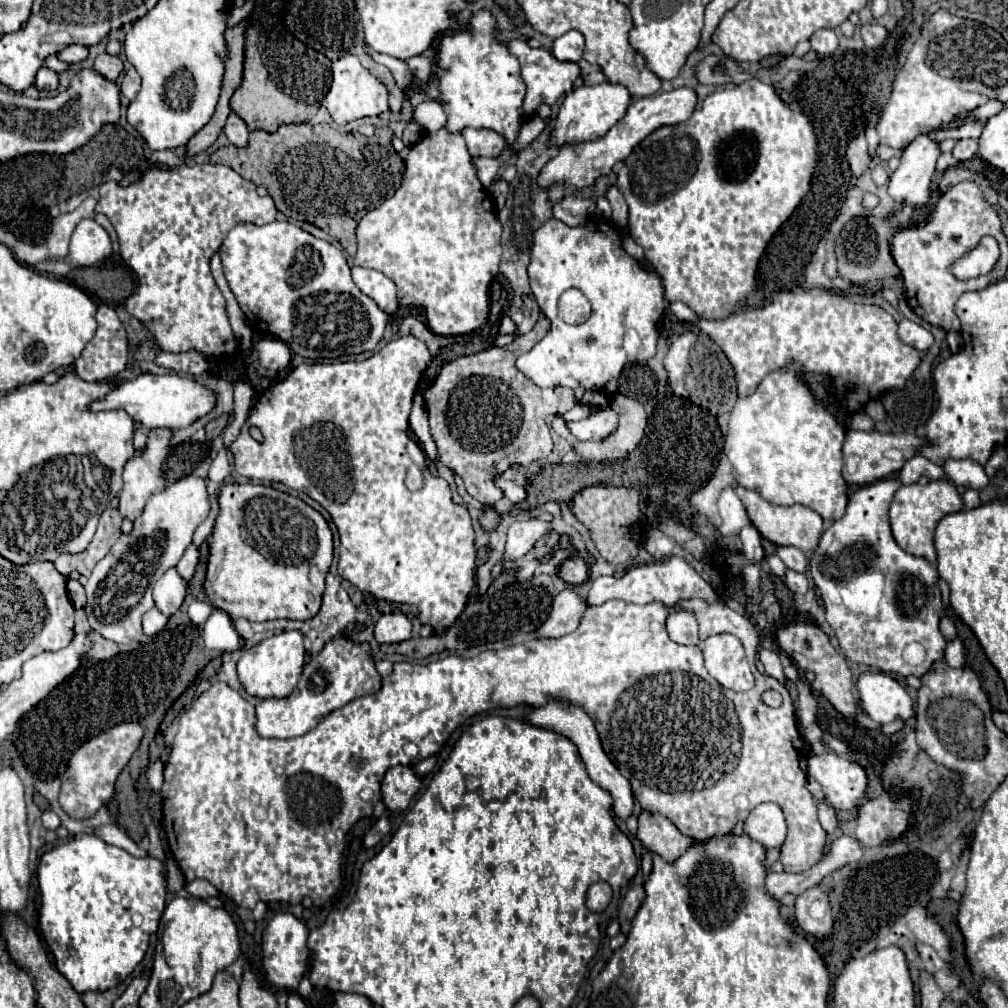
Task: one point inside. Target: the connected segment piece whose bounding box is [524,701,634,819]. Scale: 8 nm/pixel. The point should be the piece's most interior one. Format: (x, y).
(570, 720)

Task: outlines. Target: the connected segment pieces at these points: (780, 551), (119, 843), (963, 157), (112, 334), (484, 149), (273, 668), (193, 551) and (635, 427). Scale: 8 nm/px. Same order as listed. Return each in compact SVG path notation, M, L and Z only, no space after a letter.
M778 547L776 555L784 561L784 565L796 573L804 573L808 569L808 557L796 547Z
M106 825L106 827L102 827L98 831L98 837L102 837L110 845L116 845L116 847L128 851L134 857L144 857L146 855L146 851L142 851L118 825Z
M962 139L956 143L952 153L958 161L968 161L968 159L976 157L976 153L978 153L978 141L976 139Z
M100 305L98 313L96 313L96 321L98 321L98 331L96 331L94 339L84 347L82 355L74 363L76 375L80 375L80 379L84 379L84 381L110 379L110 377L118 375L120 371L124 371L126 363L128 363L128 335L126 335L122 321L116 315L116 311L108 305Z
M464 129L462 137L466 139L468 151L474 157L496 157L506 147L506 141L498 133L486 129Z
M284 631L280 635L268 637L258 645L246 649L238 661L238 679L246 689L246 693L258 699L288 697L302 675L304 653L306 653L302 641L304 641L304 635L300 635L300 631Z
M190 545L190 547L186 549L186 553L182 555L180 563L176 565L178 575L180 575L184 581L190 581L190 579L192 579L192 575L194 575L196 563L198 563L198 549L196 549L194 545Z
M618 393L618 395L612 399L612 405L614 405L614 409L616 409L618 415L620 415L620 427L618 427L614 433L610 433L610 437L604 439L604 441L582 441L582 443L576 441L576 439L570 435L570 431L568 431L568 427L566 427L566 421L564 421L560 415L556 415L556 419L552 421L552 427L554 427L554 431L556 431L558 435L562 435L564 439L568 439L568 441L572 443L572 447L574 447L576 453L580 453L580 455L582 455L584 459L588 459L588 461L594 461L594 463L624 461L624 459L628 459L630 453L640 445L640 441L642 441L642 437L644 437L644 429L646 429L646 425L648 425L648 415L646 415L642 403L638 403L636 399L630 399L630 397L622 395L622 393Z

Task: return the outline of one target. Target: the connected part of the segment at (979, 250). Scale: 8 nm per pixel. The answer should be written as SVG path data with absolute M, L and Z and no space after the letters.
M984 237L972 251L968 251L956 263L952 263L952 275L956 275L956 279L960 281L966 281L970 277L980 277L992 271L998 259L1000 259L1000 249L996 239Z

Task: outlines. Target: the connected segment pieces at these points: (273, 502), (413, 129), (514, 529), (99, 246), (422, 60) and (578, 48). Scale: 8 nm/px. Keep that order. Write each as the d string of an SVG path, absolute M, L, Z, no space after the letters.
M222 483L220 489L218 489L218 505L220 505L220 511L218 511L218 517L216 517L216 523L214 523L214 529L212 529L212 535L210 535L210 557L208 557L206 581L204 581L204 593L210 601L210 605L226 611L232 617L232 621L238 621L242 617L248 619L248 621L258 621L258 623L272 621L272 619L298 619L298 621L312 619L322 605L324 577L326 577L330 563L332 563L332 531L330 531L326 519L316 509L312 509L304 501L300 501L300 499L296 499L296 497L284 493L284 491L278 491L274 487L264 487L264 485L252 485L252 483L244 483L244 485Z
M408 123L406 129L404 129L404 135L402 135L404 145L412 145L412 143L416 143L416 141L420 139L420 135L422 135L420 131L422 131L420 125L416 125L416 123Z
M540 513L538 517L532 517L532 519L514 521L508 527L508 541L506 541L504 557L518 559L524 553L528 553L536 545L538 539L548 535L548 531L552 529L552 519L554 519L552 513Z
M84 219L76 225L72 239L70 239L70 253L68 259L62 259L74 267L88 267L112 253L112 243L108 233L94 221Z
M416 55L416 57L410 57L406 63L410 65L412 73L414 73L422 83L426 83L426 81L428 81L430 71L432 71L432 59L430 59L430 57Z
M568 31L554 41L552 53L558 61L580 61L584 51L584 37L578 31Z

